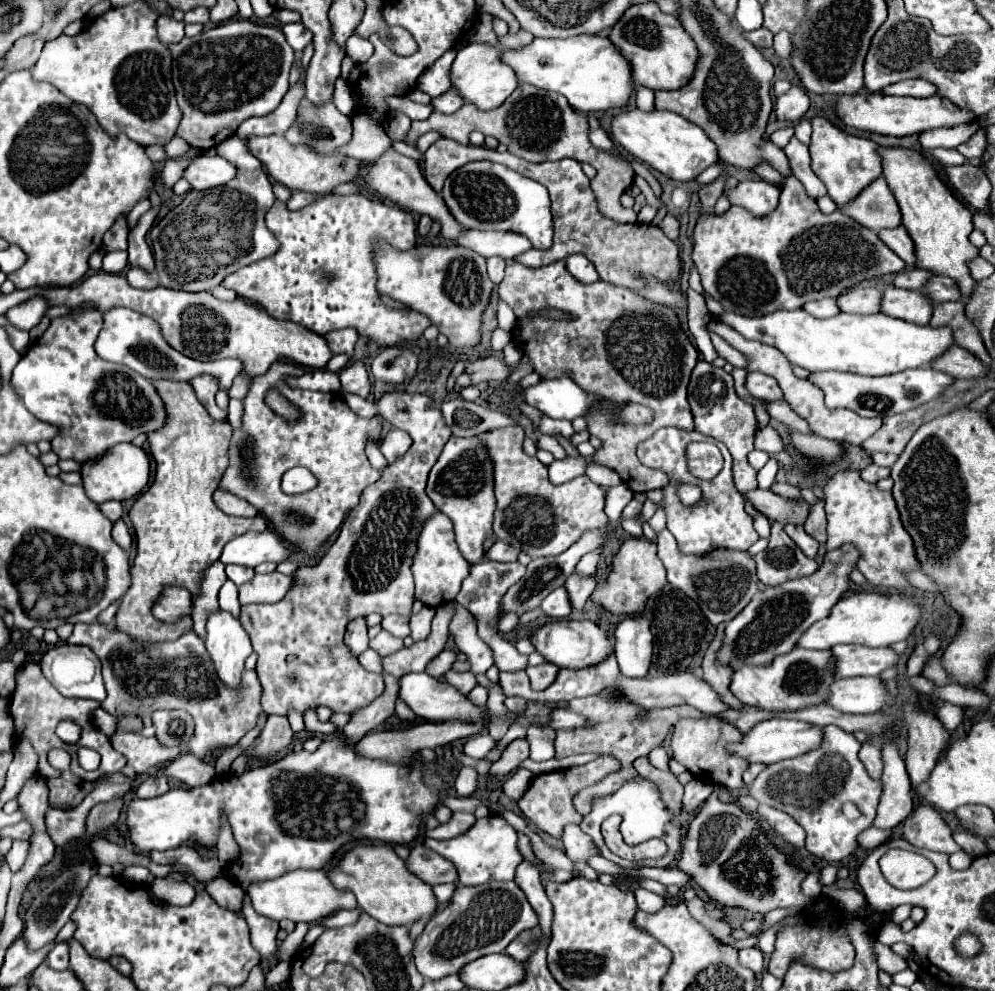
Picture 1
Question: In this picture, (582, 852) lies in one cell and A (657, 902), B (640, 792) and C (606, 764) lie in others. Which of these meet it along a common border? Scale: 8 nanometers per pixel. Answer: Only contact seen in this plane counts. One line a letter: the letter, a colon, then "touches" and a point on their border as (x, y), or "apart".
A: apart
B: touches (589, 837)
C: touches (564, 825)

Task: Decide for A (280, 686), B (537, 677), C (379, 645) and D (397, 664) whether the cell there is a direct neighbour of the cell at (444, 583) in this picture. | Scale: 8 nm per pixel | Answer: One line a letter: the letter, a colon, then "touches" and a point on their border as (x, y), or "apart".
A: touches (414, 555)
B: apart
C: apart
D: touches (442, 603)

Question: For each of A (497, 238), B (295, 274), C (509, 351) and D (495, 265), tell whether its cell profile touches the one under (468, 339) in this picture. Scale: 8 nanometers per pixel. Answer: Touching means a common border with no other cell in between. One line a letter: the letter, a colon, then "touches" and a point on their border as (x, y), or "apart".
A: touches (470, 249)
B: touches (376, 272)
C: apart
D: touches (487, 273)

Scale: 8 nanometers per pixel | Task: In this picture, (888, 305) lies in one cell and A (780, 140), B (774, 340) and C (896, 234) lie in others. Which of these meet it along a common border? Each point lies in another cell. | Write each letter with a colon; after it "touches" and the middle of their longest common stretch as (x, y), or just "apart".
A: apart
B: touches (903, 320)
C: apart

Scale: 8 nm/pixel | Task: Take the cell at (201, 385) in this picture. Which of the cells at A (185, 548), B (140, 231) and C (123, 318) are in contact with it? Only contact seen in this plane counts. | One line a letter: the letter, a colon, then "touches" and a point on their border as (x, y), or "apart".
A: touches (203, 405)
B: apart
C: touches (210, 374)

